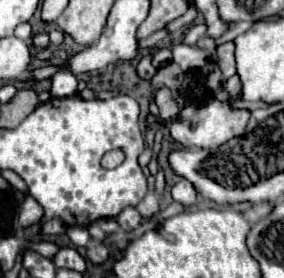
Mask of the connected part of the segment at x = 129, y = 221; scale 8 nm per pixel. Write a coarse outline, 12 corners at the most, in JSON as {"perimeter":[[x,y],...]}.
{"perimeter":[[127,206],[117,222],[121,230],[131,232],[141,224],[141,214]]}

